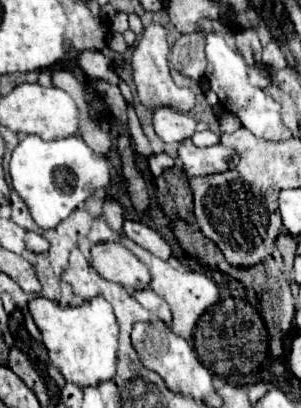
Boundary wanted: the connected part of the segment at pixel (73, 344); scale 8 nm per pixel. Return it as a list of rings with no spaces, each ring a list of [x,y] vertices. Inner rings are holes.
[[[103,296],[85,300],[81,306],[59,306],[49,298],[35,298],[29,302],[29,312],[41,332],[43,344],[49,350],[51,362],[65,376],[65,380],[85,388],[109,380],[115,372],[117,356],[117,320],[111,304]]]

